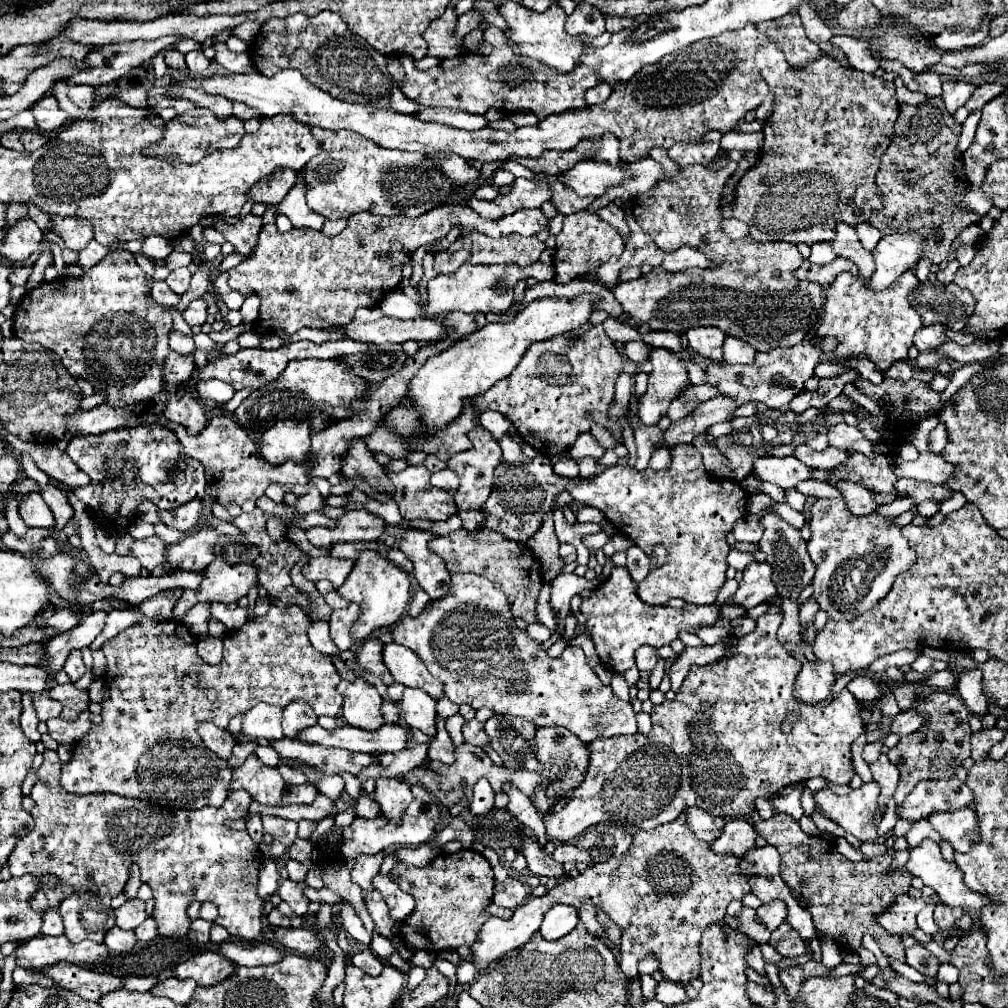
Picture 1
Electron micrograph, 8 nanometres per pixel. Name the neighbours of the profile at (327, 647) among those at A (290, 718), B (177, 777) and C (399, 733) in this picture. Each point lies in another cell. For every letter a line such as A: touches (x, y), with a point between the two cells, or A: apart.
A: apart
B: touches (312, 643)
C: apart

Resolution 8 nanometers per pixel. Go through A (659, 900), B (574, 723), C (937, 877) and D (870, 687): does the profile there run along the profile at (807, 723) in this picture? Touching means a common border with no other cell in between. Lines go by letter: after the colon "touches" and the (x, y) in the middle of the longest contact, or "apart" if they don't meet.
A: touches (655, 826)
B: touches (612, 736)
C: apart
D: touches (852, 694)

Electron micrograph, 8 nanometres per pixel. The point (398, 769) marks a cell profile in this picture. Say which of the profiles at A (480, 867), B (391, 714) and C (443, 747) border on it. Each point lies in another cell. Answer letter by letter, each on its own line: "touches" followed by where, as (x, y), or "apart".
A: apart
B: apart
C: touches (428, 751)

